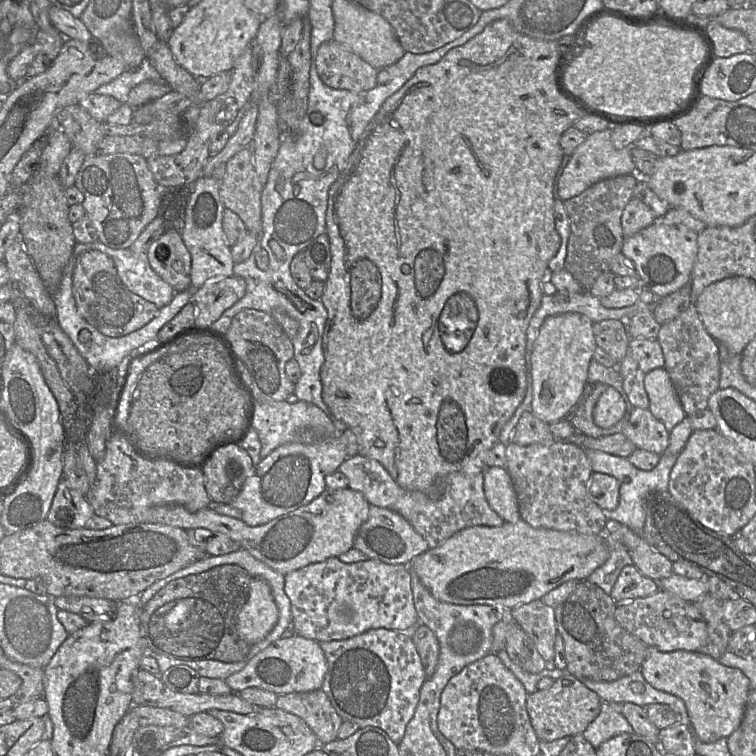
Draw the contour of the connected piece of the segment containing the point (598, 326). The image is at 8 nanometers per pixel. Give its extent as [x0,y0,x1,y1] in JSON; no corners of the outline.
[593,320,631,363]

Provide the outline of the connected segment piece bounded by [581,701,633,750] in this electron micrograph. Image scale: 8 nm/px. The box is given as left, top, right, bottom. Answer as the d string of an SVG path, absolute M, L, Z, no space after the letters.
M601 701L598 716L581 735L597 750L602 743L622 733L633 733L633 729L620 713L619 706Z

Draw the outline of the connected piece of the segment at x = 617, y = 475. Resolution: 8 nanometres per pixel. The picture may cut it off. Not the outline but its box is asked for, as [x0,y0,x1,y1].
[585,450,678,535]

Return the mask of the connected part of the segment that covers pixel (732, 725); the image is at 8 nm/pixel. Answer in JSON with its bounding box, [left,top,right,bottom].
[640,647,750,743]

